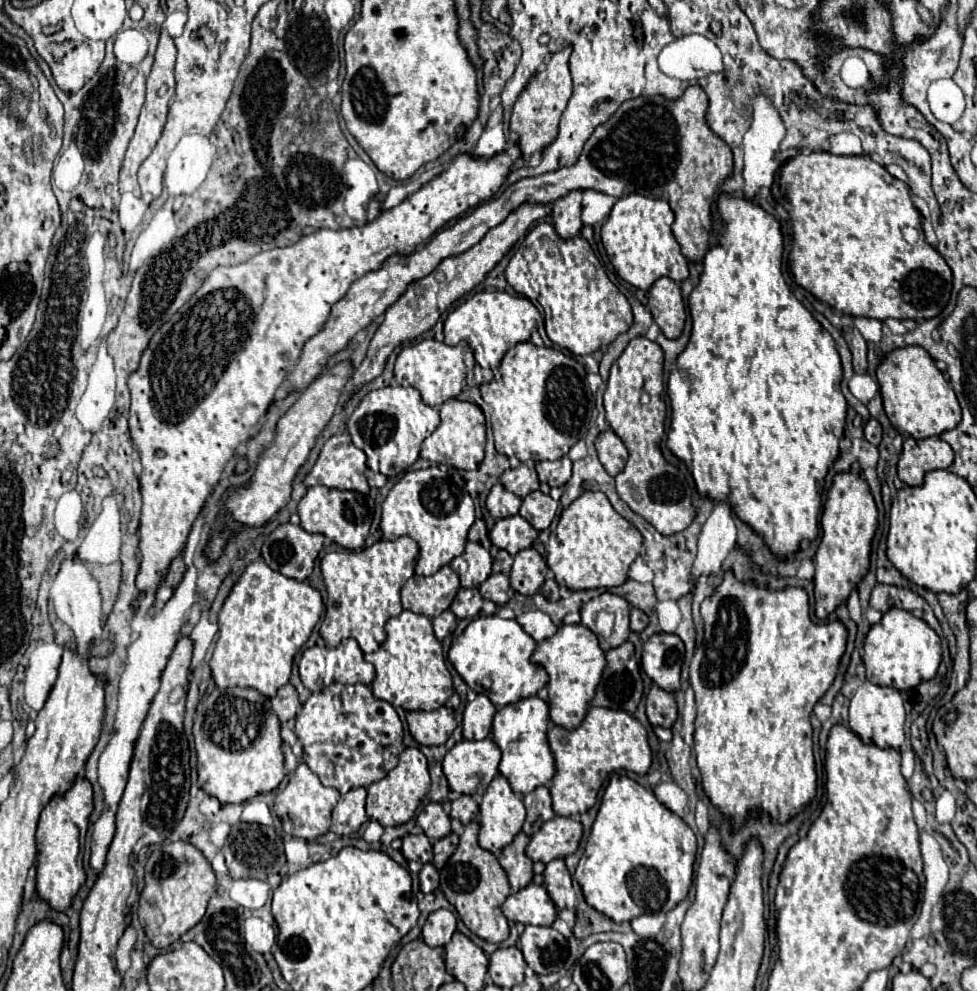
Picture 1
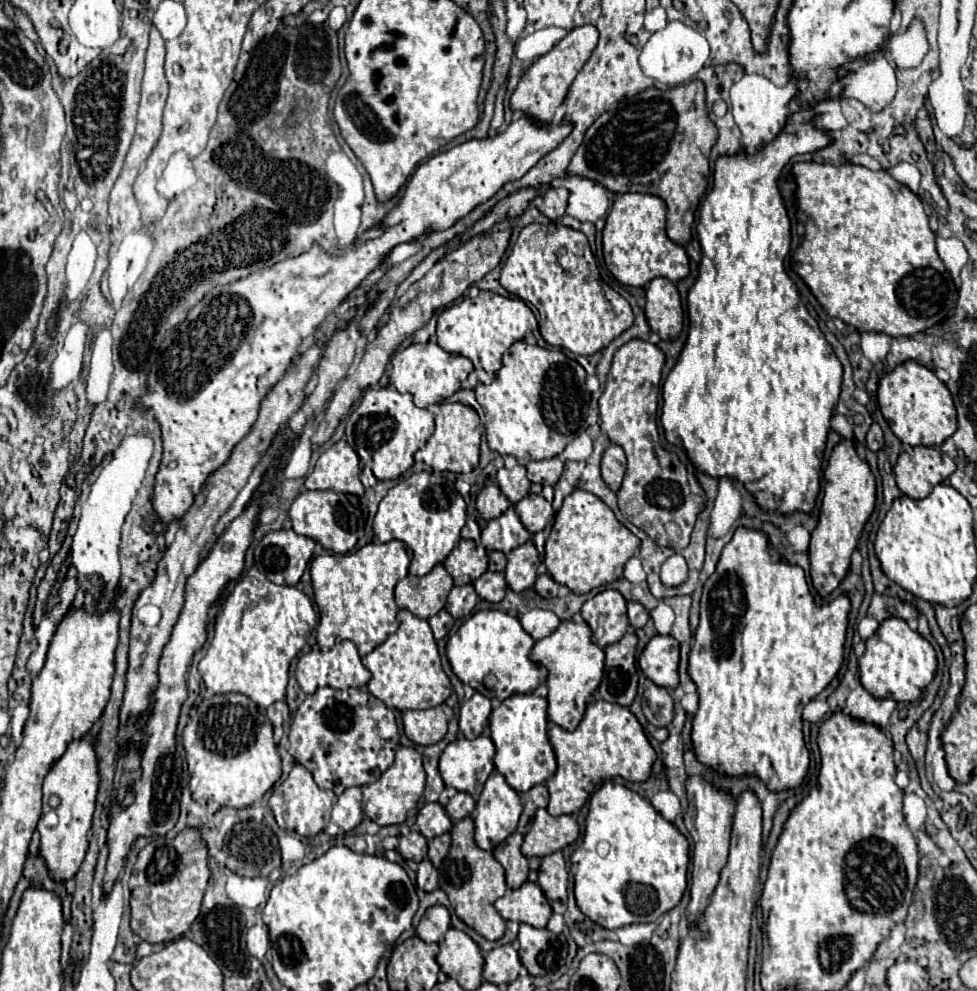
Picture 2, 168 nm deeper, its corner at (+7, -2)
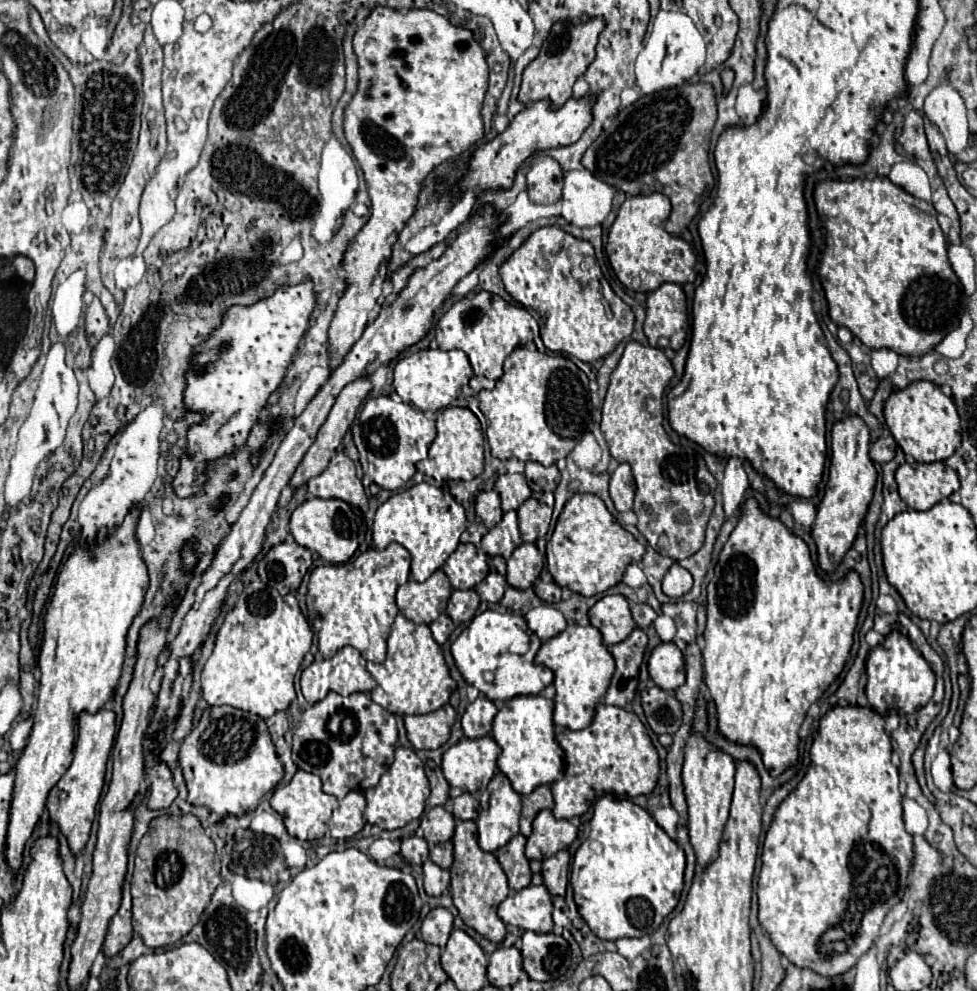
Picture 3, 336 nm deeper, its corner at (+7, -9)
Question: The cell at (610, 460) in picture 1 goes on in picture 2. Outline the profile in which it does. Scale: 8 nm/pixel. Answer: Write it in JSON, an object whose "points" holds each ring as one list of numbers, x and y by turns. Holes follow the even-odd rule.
{"points":[[608,445,602,455,602,479,612,491,618,491,626,471,626,457,620,445]]}

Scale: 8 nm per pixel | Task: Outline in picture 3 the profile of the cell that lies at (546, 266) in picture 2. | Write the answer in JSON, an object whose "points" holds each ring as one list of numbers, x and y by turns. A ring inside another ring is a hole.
{"points":[[546,226,534,232,500,268,502,282,506,286,506,292,520,302,526,310,534,310,539,319,540,336,544,346,552,352,562,352,568,356,574,356,582,362,596,362,598,358,608,356,614,352,614,348,632,334,634,330,634,312,628,304,620,300,620,304,608,304,604,306,602,286,600,278,603,273,598,266,594,248,590,242,574,238,572,234,564,232,558,226]]}

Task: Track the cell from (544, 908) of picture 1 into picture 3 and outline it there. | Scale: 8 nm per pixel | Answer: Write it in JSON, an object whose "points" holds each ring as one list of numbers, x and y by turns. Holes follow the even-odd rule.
{"points":[[530,884,520,892,512,892,498,906,498,916,504,924,518,926,520,930,552,932,552,896,544,884]]}

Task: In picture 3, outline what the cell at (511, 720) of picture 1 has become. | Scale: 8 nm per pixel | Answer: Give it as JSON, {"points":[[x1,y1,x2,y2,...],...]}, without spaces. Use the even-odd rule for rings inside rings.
{"points":[[540,694,514,696,506,700,494,718,492,736,502,748,498,768,508,776,512,788,518,794,530,794,536,786,552,784,564,774,564,750,554,738,554,700,546,700]]}

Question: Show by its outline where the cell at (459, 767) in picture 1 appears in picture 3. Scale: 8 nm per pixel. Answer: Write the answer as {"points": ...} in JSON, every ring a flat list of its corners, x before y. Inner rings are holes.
{"points":[[462,738,444,752,442,770,450,786,458,786,464,792,482,792,496,772,496,758,500,746,494,738]]}

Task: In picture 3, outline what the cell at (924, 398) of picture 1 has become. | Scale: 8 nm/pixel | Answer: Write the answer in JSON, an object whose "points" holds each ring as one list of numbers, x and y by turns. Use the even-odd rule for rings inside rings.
{"points":[[912,382,908,388,892,392,884,408,886,424,900,448,916,462,944,462,960,448,960,418,950,396,932,382]]}

